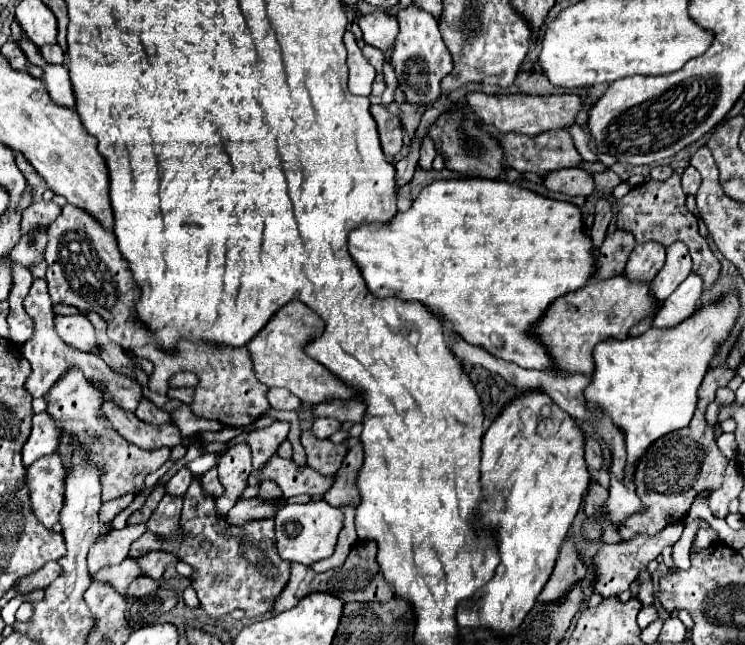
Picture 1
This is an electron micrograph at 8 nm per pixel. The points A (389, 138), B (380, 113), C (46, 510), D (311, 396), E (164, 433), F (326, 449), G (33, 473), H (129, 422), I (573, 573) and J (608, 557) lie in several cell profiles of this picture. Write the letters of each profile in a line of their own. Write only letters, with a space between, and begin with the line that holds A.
A B
C G
D
E H
F
I
J

